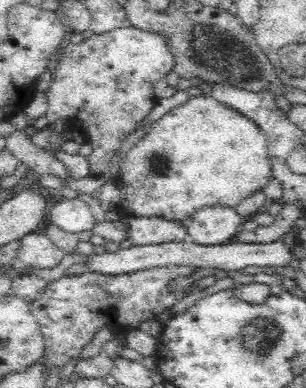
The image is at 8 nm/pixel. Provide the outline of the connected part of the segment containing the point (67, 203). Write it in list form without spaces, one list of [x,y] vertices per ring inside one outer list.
[[[59,198],[49,216],[52,216],[51,222],[53,224],[75,234],[89,231],[96,225],[90,208],[79,199]]]

